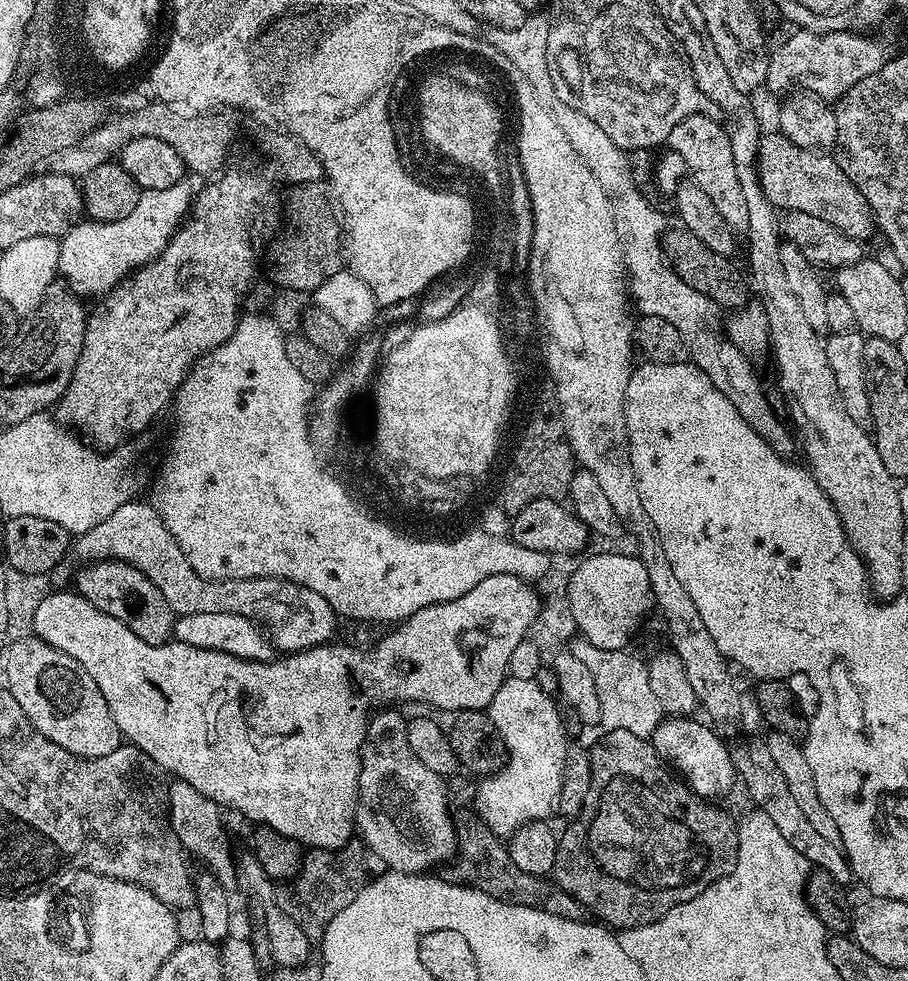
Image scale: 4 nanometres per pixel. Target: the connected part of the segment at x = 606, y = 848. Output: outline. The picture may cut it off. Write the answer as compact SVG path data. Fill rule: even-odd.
M613 728L603 734L596 745L591 745L590 790L580 807L580 815L564 833L559 833L551 875L555 884L578 898L597 921L623 930L662 918L674 906L690 902L706 886L730 874L738 858L740 833L735 819L732 821L722 809L715 808L712 805L715 803L697 796L683 779L669 771L648 740Z

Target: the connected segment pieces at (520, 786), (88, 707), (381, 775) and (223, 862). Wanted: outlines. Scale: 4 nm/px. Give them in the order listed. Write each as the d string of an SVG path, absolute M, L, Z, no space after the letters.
M508 676L504 685L494 694L494 698L486 709L486 715L491 720L495 735L504 739L504 748L508 751L508 761L492 775L485 775L476 785L474 808L484 820L486 826L498 837L508 838L516 829L524 824L533 824L535 820L547 821L548 815L554 812L560 799L562 786L562 770L564 769L564 732L560 729L560 720L552 716L548 720L548 704L550 697L536 685L535 680L514 678Z
M35 634L27 635L7 645L8 661L4 664L4 672L8 675L6 690L18 701L22 714L26 714L50 742L62 746L62 750L70 750L75 756L102 758L102 754L118 750L122 737L94 678L90 678L70 654L50 646Z
M380 710L369 719L368 729L366 730L366 738L364 745L360 747L360 777L358 778L358 794L360 801L356 807L356 828L364 835L363 843L381 860L385 865L385 869L394 872L411 872L413 874L424 874L429 870L435 869L437 866L443 865L445 862L451 861L457 855L457 832L452 822L452 814L449 805L449 792L445 781L438 775L434 774L434 770L429 770L424 763L418 762L418 758L414 755L414 750L410 750L410 742L408 741L408 720L400 717L398 713L392 712L396 710Z
M173 779L168 784L170 827L178 834L185 853L192 855L193 852L204 863L203 867L211 872L221 884L232 886L236 882L234 852L228 849L228 836L224 833L224 824L220 821L220 815L222 815L220 805L206 798L206 794L198 794L198 790L194 790L194 786L190 786L185 780Z

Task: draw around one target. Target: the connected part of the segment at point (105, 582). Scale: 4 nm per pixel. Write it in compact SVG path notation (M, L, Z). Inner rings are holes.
M98 560L85 563L81 568L84 569L76 576L75 591L86 597L95 608L102 610L102 614L118 618L118 622L134 630L142 642L166 644L173 639L178 617L172 611L170 602L162 598L162 590L158 590L158 586L154 586L154 582L150 582L142 570L124 560Z

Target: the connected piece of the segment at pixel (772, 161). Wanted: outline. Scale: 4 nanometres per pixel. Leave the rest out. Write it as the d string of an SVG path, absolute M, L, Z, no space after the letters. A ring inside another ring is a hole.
M772 130L772 133L761 135L760 149L756 159L756 172L760 176L760 185L764 191L764 196L778 210L791 210L802 214L814 214L814 218L822 218L822 222L830 222L842 234L850 238L864 242L867 236L877 231L878 225L875 216L872 214L872 207L862 198L862 190L850 182L846 170L840 165L839 159L835 155L829 154L824 150L813 150L803 148L790 138L781 136L779 131Z

